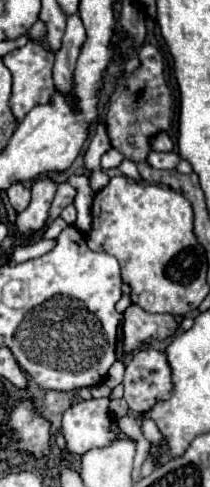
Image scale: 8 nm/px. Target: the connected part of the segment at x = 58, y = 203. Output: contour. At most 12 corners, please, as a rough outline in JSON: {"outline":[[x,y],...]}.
{"outline":[[67,182],[57,188],[49,222],[61,214],[65,206],[73,204],[75,190]]}

